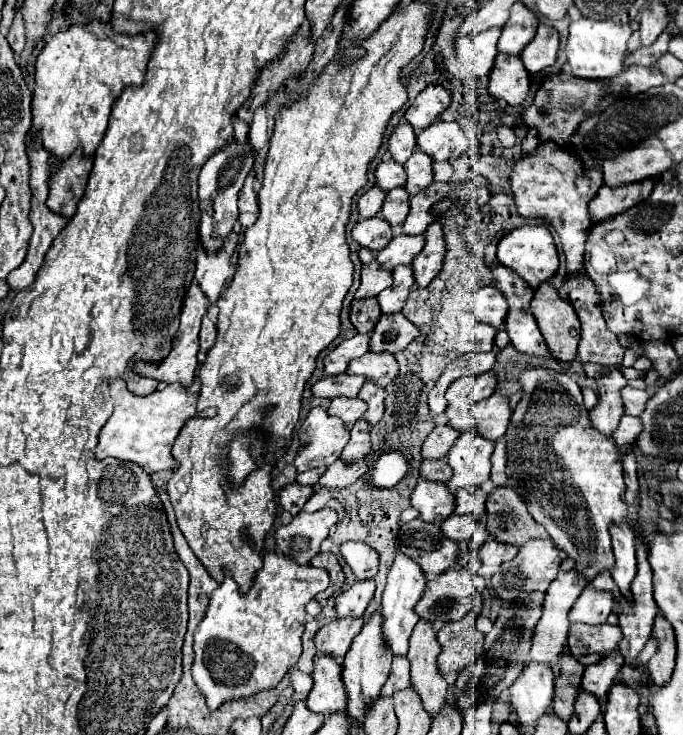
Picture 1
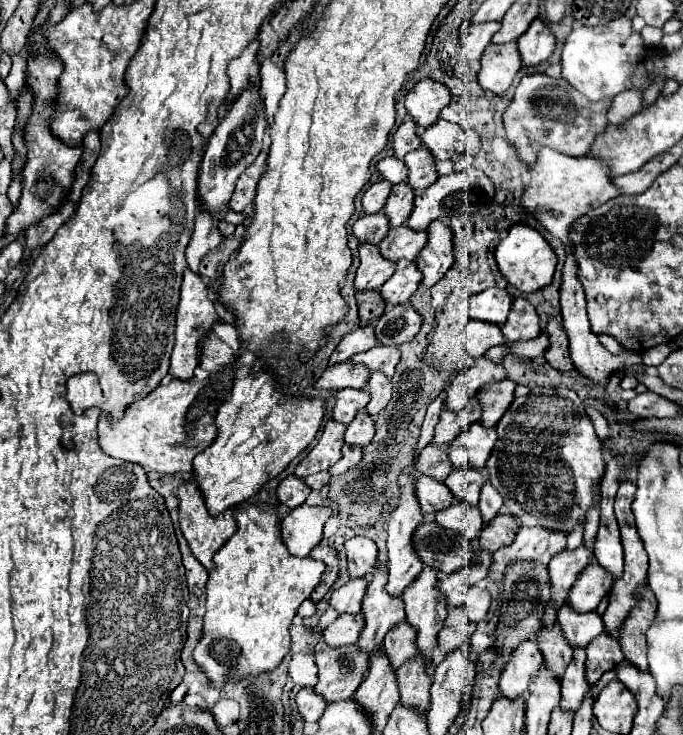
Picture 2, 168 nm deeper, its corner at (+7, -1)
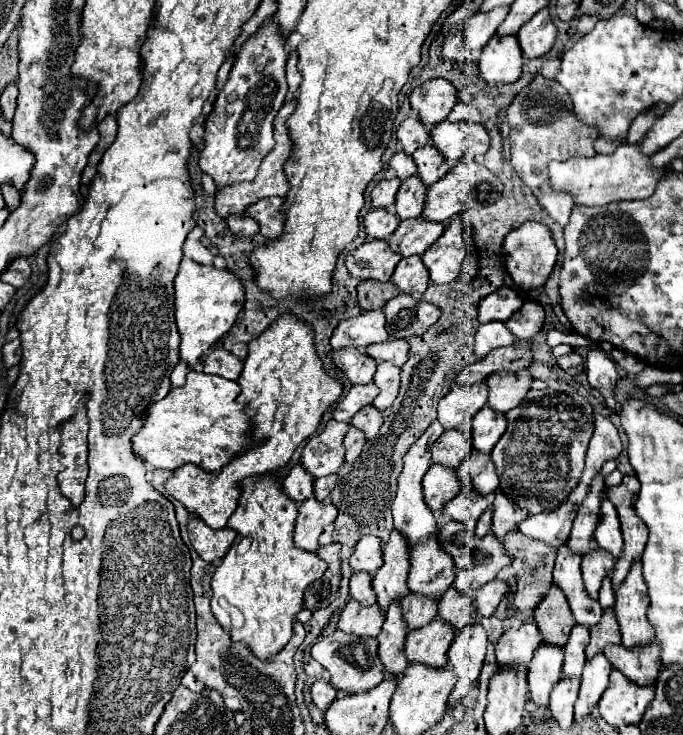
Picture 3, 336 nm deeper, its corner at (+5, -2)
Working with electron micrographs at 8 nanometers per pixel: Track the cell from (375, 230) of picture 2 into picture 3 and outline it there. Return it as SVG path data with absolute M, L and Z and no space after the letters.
M379 208L379 210L371 210L365 214L363 218L363 224L365 224L365 230L371 238L383 238L383 240L389 240L389 236L397 230L399 226L399 218L397 214L385 210L385 208Z

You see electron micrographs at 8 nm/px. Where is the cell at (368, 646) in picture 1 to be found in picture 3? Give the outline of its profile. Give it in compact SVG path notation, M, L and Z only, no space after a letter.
M391 532L385 550L383 550L385 564L373 576L373 588L377 594L377 604L387 610L387 606L409 594L407 588L407 574L409 574L409 548L407 540L399 536L399 532Z

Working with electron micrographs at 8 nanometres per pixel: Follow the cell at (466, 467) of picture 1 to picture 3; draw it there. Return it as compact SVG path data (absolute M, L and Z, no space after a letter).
M485 404L472 421L473 446L485 454L497 444L499 436L503 436L507 428L507 420L503 412L495 412L489 404Z

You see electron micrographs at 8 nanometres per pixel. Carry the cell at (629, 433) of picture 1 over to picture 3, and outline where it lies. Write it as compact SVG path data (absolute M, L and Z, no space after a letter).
M607 500L601 504L601 522L595 528L595 540L597 540L599 548L611 552L613 556L619 556L619 552L623 548L619 518L617 518L615 506Z

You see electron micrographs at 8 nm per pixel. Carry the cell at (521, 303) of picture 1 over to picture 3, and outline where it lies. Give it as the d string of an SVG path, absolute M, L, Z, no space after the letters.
M525 302L505 324L517 340L529 340L541 332L545 322L545 312L537 302Z

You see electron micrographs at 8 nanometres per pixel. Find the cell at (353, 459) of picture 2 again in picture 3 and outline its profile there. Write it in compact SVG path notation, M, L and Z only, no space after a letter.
M349 426L349 432L345 434L345 440L343 440L343 446L347 450L347 462L353 462L361 454L363 444L365 444L363 432L359 432L355 426Z

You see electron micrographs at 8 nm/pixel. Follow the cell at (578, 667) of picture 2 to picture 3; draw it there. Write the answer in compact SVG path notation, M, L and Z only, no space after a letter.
M575 624L565 644L565 662L563 662L565 676L581 676L581 670L585 666L587 642L589 642L589 628L583 628L583 624Z

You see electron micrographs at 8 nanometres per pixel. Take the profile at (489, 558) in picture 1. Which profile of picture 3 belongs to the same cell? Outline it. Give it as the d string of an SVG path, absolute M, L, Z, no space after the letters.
M495 490L495 502L493 502L493 534L503 540L507 532L515 530L521 520L525 520L529 514L523 514L523 508L519 508L511 498L507 498L501 490Z

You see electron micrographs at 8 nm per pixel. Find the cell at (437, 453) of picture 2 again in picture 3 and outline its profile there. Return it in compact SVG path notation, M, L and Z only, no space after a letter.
M453 428L453 430L445 430L439 436L439 440L431 446L431 456L433 462L437 464L457 468L467 458L469 450L471 450L471 442L465 438L463 430Z

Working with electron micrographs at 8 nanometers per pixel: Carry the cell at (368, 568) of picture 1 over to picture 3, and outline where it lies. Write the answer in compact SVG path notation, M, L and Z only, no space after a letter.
M363 536L349 558L349 566L353 572L371 572L375 574L383 566L383 550L381 540L377 536Z

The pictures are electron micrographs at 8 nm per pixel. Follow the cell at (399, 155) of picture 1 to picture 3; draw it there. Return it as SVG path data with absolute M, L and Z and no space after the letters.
M409 116L397 128L397 138L403 146L403 152L413 154L417 148L421 148L429 142L429 132L425 130L423 122L417 116Z

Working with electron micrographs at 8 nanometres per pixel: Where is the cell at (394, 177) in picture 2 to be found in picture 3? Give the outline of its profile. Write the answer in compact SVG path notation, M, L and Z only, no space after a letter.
M397 152L397 154L393 154L389 166L395 170L397 178L401 178L401 180L405 180L405 178L409 178L409 176L413 176L413 174L417 172L417 164L415 164L415 160L413 160L411 156L407 156L405 152Z

